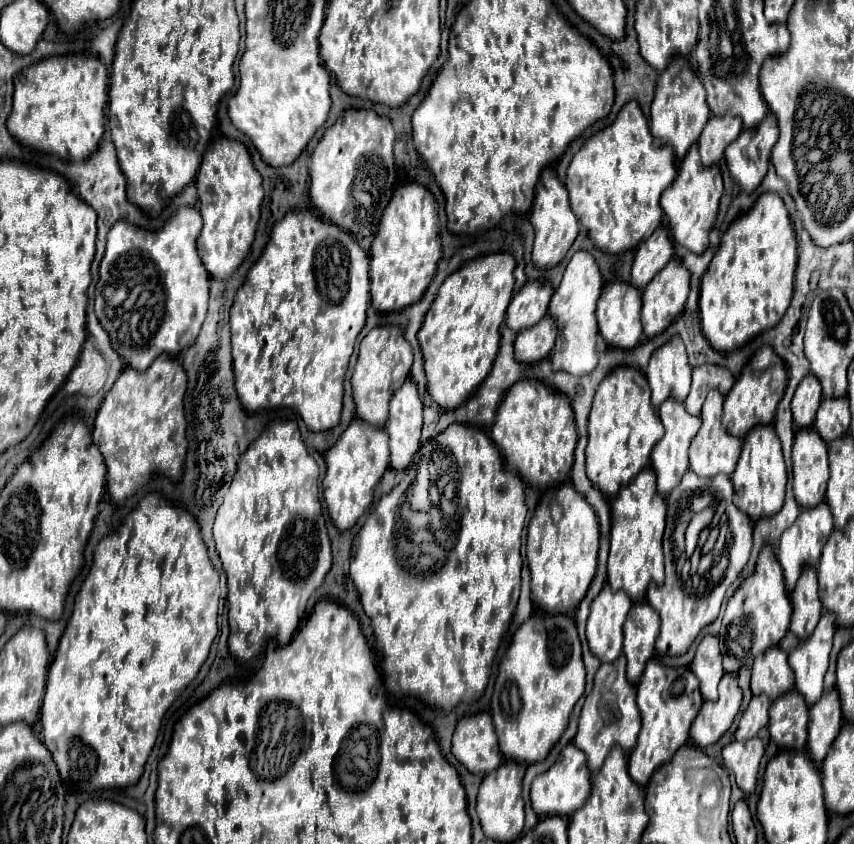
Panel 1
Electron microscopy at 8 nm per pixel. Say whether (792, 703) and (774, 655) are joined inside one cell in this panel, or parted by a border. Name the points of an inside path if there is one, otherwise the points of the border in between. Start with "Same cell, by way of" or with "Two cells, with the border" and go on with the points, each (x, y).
Two cells, with the border (773, 702), (776, 699), (779, 699), (780, 697), (786, 696), (786, 693), (791, 693), (793, 690), (795, 690)

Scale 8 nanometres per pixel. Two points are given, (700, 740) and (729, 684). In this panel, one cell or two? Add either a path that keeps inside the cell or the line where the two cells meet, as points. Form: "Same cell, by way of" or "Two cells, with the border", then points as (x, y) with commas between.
Same cell, by way of (712, 737), (728, 710)

